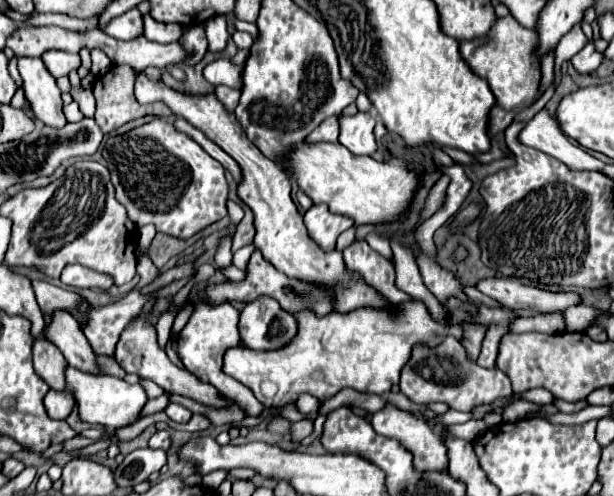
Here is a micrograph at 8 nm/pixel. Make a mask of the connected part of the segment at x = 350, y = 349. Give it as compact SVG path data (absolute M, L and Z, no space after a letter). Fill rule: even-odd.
M417 300L399 304L397 312L361 308L349 314L329 312L325 316L317 316L313 310L305 308L293 316L297 318L299 330L297 338L293 338L289 346L271 352L233 346L223 358L223 372L247 386L267 408L287 406L303 392L313 394L319 400L331 398L343 388L361 390L363 394L385 394L399 382L399 372L409 360L413 344L427 342L433 346L447 334L461 338L461 330L457 326L439 326L433 322L423 302ZM263 386L275 386L275 396L265 396Z

